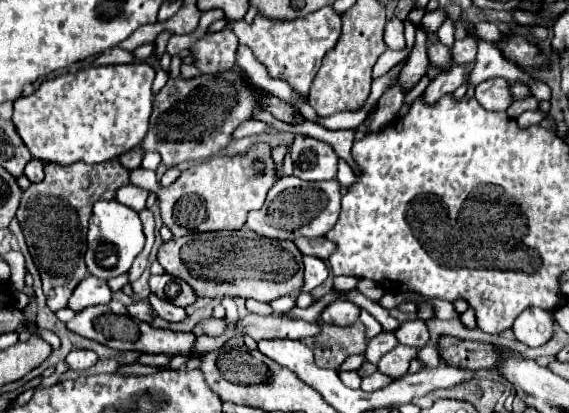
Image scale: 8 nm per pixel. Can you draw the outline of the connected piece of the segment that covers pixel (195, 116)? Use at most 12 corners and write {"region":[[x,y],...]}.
{"region":[[244,69],[168,79],[140,149],[218,155],[262,111]]}

